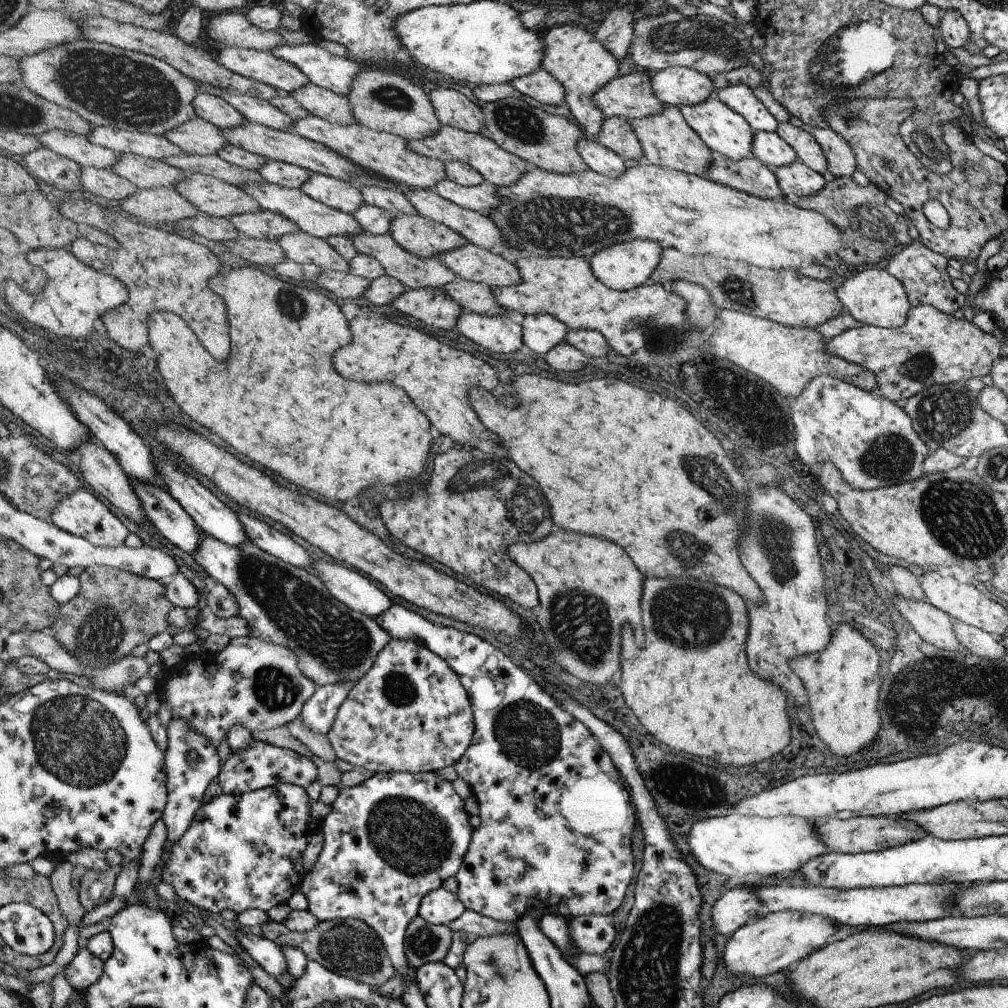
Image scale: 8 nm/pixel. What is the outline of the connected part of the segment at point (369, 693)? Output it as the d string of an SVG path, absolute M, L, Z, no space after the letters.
M391 639L386 648L379 652L372 668L365 675L362 675L350 689L346 700L344 700L338 709L336 718L332 723L332 728L326 735L330 744L334 747L337 758L350 762L354 767L362 767L376 774L397 773L400 771L407 773L435 773L436 770L446 768L446 766L454 766L462 758L462 755L466 752L468 746L470 746L474 731L475 722L470 697L464 686L462 686L456 671L452 670L452 667L448 666L448 663L443 658L440 658L440 655L434 654L428 647L425 647L421 643L404 639Z

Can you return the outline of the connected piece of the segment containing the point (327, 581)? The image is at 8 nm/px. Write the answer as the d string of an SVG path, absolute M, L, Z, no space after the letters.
M317 559L313 560L310 572L321 579L324 586L352 610L375 618L392 606L388 596L368 578L342 564Z

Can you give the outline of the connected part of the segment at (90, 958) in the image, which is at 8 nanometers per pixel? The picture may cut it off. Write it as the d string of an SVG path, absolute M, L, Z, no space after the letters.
M87 946L79 950L65 973L75 990L86 991L104 976L106 963Z

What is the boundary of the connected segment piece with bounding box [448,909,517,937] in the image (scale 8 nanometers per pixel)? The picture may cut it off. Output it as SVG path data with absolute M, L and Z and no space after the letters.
M466 909L454 922L448 924L452 931L465 932L467 935L485 937L497 935L498 933L516 933L517 927L514 922L498 922L493 918Z

